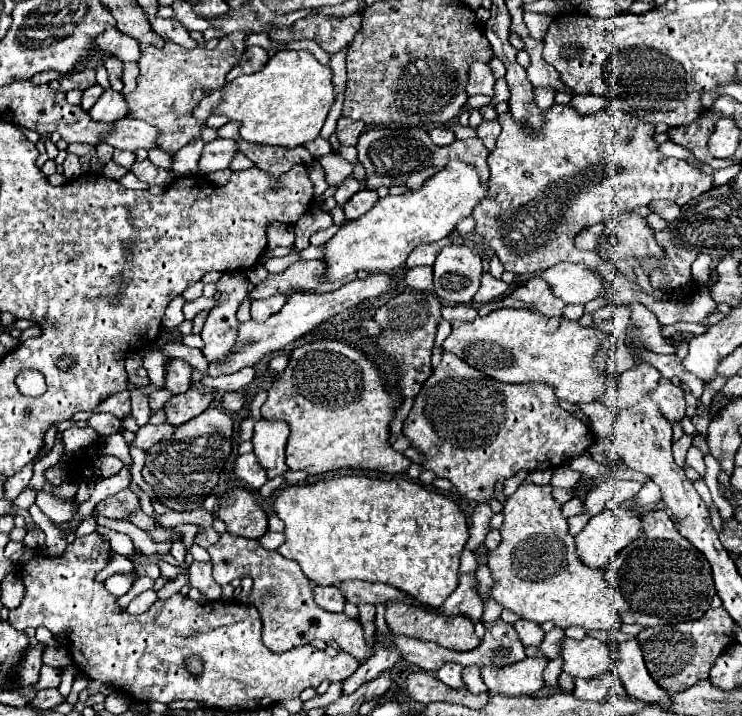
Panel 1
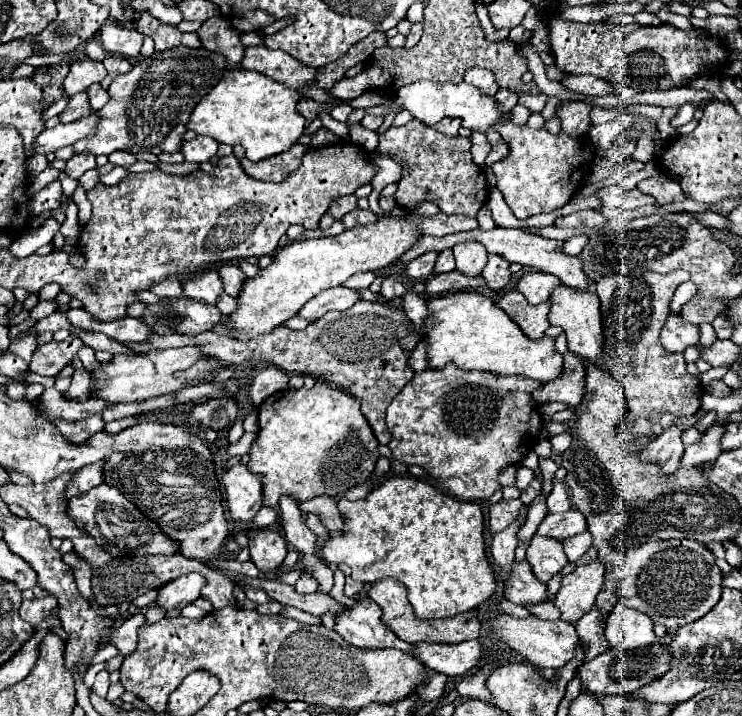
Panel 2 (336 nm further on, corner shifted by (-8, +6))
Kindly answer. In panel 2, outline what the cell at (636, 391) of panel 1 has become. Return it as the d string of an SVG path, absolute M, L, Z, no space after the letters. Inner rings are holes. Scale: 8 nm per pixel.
M670 314L668 322L660 332L660 342L666 352L684 352L688 346L698 344L698 338L698 326L684 322L680 314Z

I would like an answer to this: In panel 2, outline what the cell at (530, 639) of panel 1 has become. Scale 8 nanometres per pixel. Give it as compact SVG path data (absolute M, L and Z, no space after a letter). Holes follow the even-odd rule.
M514 562L510 574L510 588L506 590L506 600L520 606L534 606L546 600L546 584L536 580L528 562Z

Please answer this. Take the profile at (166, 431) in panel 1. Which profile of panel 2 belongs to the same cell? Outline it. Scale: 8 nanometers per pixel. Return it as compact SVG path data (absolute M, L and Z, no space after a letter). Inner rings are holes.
M88 464L86 468L80 468L74 480L70 480L70 484L66 486L66 498L84 494L98 484L102 484L102 464Z

